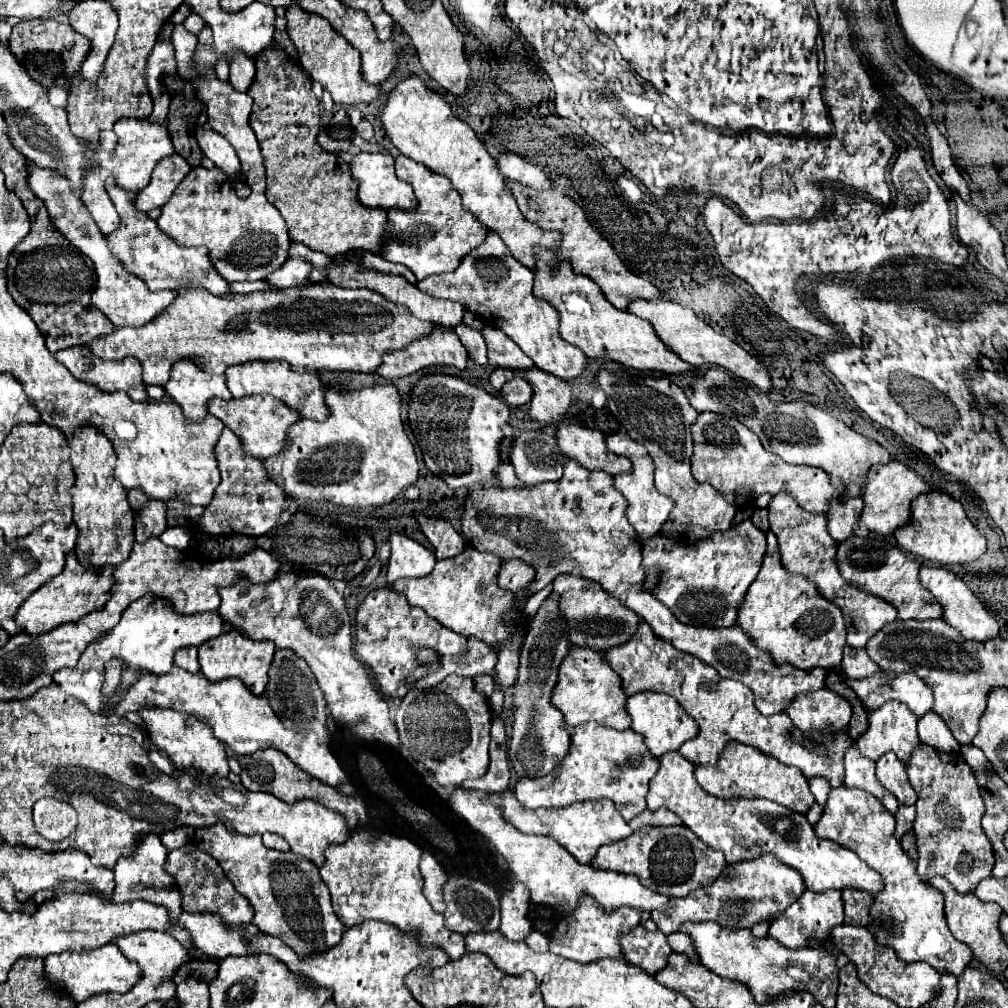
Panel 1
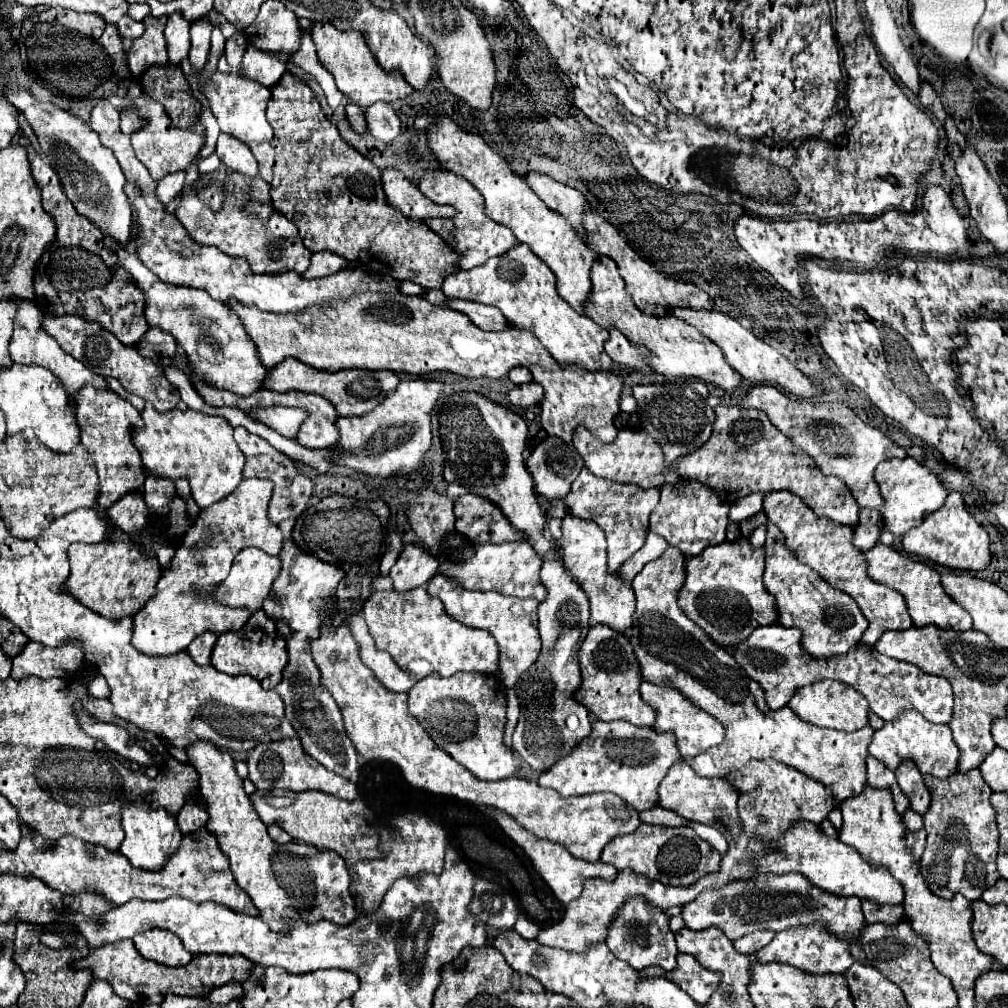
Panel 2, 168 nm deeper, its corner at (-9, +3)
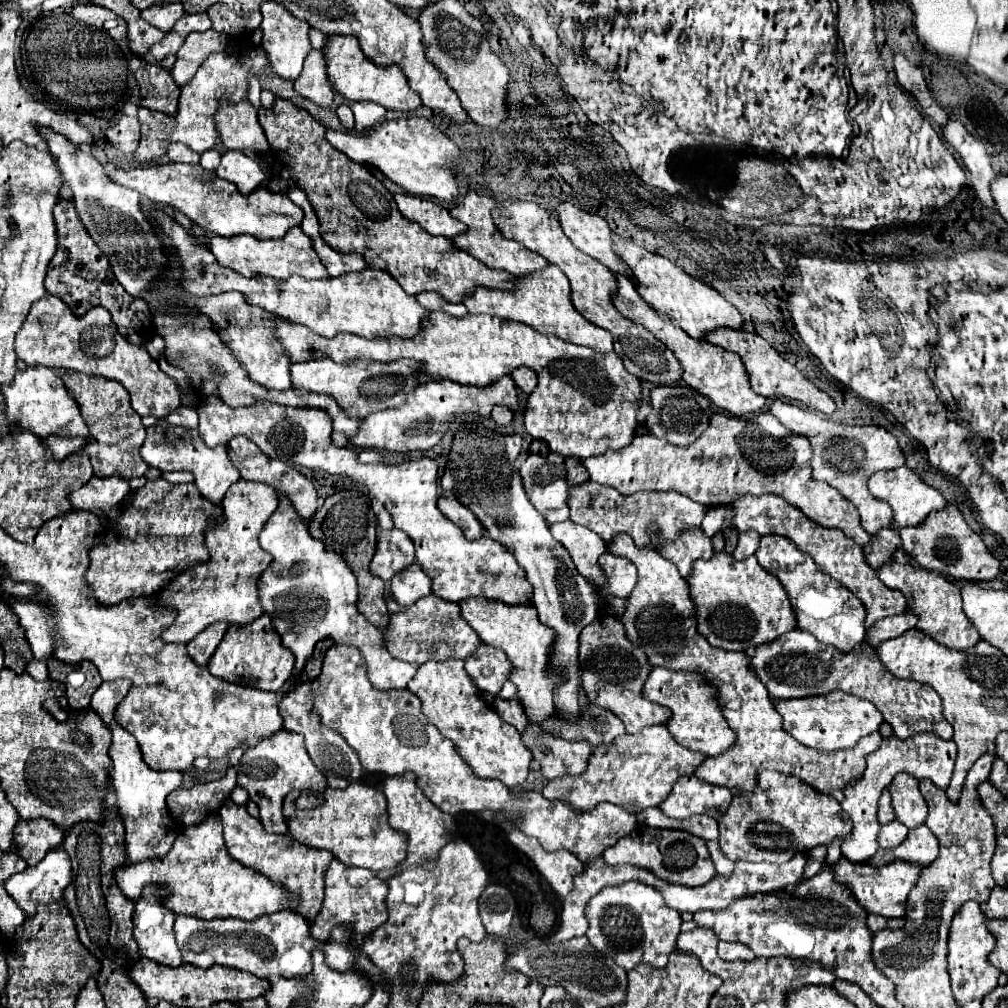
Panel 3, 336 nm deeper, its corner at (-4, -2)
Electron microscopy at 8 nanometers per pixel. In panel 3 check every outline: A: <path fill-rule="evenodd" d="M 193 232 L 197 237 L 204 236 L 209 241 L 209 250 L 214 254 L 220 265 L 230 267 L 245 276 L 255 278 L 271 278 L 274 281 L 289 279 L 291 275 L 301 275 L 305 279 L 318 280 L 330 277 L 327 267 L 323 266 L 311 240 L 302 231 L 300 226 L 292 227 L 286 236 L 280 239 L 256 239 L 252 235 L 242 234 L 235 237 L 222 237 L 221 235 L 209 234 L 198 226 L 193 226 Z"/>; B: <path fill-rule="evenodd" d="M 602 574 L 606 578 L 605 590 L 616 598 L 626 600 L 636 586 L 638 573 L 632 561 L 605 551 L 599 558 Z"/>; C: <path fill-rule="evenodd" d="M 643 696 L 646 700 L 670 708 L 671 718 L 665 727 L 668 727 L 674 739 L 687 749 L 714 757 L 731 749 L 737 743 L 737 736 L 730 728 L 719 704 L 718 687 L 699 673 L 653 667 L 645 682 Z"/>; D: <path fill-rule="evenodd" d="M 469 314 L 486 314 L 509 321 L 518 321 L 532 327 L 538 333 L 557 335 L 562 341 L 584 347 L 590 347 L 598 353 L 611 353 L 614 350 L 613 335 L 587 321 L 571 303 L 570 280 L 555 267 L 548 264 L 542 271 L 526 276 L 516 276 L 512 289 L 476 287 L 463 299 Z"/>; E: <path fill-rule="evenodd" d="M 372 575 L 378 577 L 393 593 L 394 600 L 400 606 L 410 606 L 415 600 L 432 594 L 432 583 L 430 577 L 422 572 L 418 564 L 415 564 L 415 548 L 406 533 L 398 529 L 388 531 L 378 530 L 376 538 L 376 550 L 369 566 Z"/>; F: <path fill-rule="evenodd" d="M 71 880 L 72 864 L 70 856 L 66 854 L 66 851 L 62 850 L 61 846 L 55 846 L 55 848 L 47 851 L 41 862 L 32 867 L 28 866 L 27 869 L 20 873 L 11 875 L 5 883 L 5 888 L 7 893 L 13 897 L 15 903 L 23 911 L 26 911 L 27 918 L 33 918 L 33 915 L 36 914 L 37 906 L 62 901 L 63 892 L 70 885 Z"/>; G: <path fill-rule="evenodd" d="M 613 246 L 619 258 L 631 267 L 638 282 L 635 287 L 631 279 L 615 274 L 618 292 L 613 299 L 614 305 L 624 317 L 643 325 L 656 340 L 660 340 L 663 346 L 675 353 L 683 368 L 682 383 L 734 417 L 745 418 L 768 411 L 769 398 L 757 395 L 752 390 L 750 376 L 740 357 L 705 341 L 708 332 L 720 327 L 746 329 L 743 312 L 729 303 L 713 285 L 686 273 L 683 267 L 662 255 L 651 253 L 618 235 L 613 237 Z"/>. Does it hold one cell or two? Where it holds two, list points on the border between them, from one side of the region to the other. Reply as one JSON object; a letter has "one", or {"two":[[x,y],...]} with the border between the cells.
{"A":"one","B":"one","C":"one","D":"one","E":{"two":[[414,564],[410,564],[400,572],[395,573],[391,577],[389,585]]},"F":"one","G":{"two":[[636,287],[637,292],[668,321],[679,326],[694,338],[704,340]]}}

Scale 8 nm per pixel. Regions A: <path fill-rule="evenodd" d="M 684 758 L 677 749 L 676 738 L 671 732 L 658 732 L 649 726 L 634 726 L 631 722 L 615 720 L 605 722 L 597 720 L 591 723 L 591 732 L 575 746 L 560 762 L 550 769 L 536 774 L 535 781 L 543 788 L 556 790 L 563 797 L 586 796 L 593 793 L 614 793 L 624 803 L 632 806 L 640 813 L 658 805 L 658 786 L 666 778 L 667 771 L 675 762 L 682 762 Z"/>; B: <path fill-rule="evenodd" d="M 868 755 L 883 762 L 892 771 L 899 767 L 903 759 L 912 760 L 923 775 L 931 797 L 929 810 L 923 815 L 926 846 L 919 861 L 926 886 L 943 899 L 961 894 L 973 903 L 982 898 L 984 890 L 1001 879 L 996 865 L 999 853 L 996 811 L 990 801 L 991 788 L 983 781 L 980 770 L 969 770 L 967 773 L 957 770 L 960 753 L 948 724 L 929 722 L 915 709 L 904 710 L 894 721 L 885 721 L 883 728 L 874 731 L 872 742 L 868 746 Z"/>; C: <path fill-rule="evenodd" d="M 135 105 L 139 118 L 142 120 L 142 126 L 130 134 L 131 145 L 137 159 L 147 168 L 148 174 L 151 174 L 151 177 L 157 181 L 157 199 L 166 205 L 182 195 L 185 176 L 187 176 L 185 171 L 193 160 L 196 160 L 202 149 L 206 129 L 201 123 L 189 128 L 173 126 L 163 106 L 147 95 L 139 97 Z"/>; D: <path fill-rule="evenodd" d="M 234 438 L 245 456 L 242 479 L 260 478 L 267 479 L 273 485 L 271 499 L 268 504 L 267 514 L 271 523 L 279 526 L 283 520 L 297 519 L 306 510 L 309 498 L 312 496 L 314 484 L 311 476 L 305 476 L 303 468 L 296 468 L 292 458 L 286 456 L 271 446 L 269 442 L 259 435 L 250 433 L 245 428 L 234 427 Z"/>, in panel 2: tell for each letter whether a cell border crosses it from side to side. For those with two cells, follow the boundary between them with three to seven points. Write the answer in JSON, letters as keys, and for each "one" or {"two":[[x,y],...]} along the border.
{"A":"one","B":{"two":[[956,770],[944,778],[928,772],[923,775]]},"C":{"two":[[185,170],[178,169],[172,173],[167,173],[157,181]]},"D":"one"}

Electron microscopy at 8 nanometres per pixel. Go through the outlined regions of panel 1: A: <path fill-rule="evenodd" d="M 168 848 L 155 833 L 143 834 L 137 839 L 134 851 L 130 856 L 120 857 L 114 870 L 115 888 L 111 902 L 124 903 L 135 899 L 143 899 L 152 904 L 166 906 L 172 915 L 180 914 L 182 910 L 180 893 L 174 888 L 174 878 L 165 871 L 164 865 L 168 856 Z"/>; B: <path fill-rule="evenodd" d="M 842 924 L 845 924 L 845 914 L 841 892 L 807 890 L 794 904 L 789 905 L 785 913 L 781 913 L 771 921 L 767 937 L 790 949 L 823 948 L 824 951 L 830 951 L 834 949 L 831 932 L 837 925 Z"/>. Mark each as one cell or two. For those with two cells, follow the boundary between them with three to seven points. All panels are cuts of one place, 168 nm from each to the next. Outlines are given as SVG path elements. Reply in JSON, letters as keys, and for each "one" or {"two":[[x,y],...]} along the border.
{"A":"one","B":"one"}

